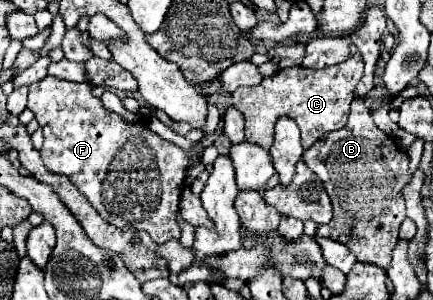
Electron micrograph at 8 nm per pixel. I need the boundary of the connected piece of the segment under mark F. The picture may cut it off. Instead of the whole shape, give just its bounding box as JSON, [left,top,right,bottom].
[27,77,191,245]

